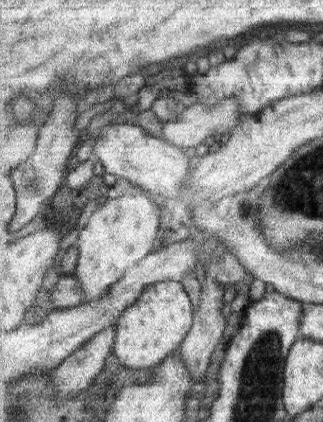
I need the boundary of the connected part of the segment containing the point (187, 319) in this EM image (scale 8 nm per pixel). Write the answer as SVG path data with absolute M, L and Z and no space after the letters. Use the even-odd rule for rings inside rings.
M168 280L152 284L146 288L141 300L125 311L119 321L114 352L123 365L138 370L153 370L181 347L195 323L194 301L182 281Z

